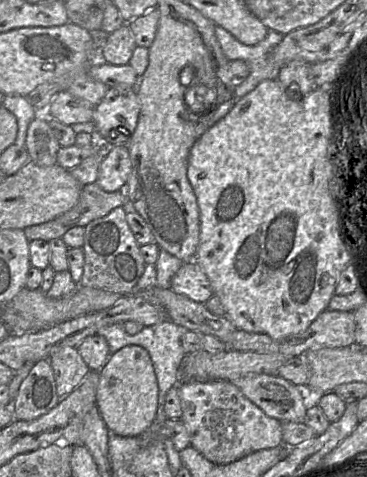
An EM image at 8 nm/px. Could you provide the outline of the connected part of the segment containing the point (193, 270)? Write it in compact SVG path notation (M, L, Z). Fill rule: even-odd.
M193 260L184 262L173 275L170 290L203 304L214 295L206 274L200 265Z

